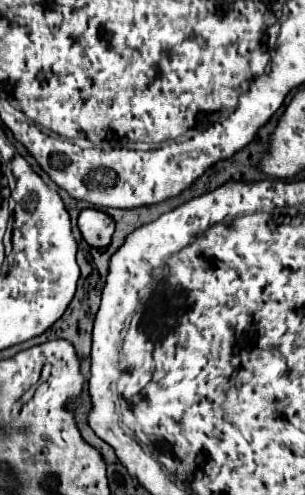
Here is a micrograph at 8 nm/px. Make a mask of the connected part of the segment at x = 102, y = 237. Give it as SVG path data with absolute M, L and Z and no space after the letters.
M84 209L78 215L78 227L82 237L92 247L106 247L114 233L114 221L100 209Z

